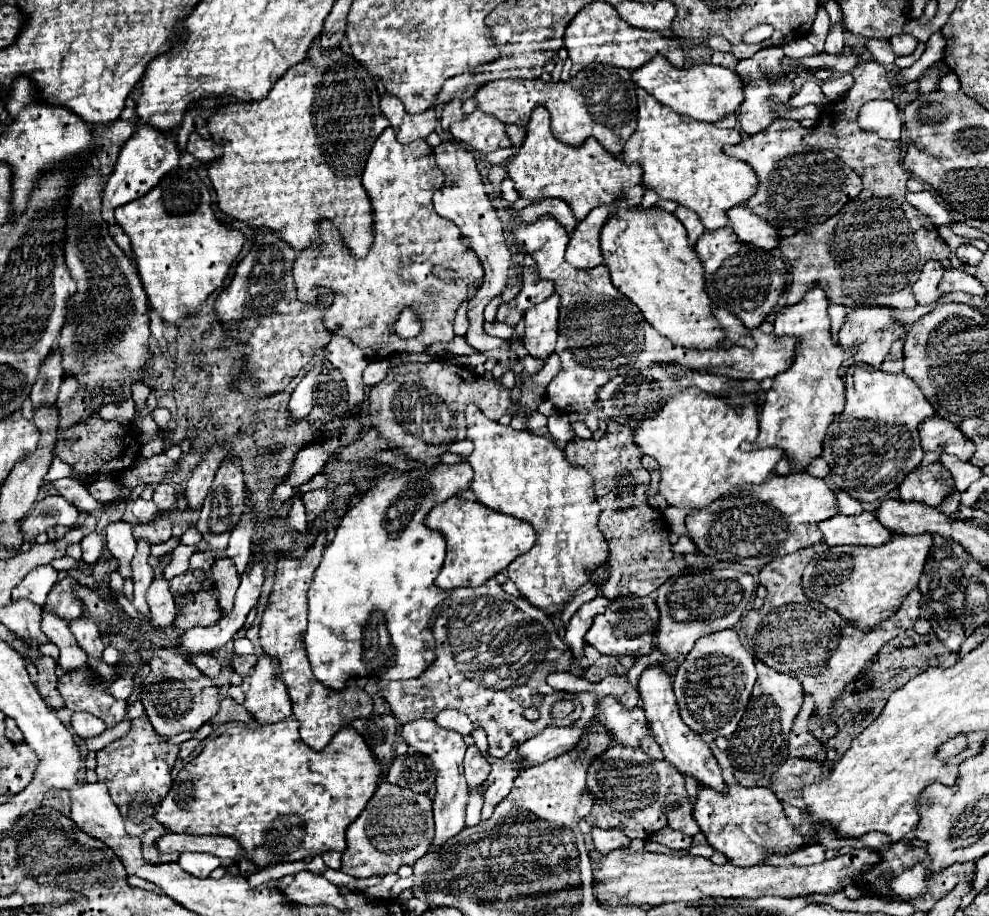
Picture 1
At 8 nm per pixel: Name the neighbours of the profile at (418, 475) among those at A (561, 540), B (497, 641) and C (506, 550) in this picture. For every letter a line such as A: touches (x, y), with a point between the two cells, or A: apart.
A: touches (472, 471)
B: touches (425, 668)
C: touches (444, 540)

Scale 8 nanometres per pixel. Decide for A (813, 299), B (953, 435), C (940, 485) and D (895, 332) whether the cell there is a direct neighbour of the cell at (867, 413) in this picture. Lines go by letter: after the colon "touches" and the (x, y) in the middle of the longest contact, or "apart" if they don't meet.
A: touches (832, 421)
B: touches (918, 431)
C: touches (907, 474)
D: touches (868, 364)

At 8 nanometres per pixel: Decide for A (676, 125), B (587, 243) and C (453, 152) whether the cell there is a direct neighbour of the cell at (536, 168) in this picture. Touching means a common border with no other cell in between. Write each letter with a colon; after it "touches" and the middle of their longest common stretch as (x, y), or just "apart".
A: touches (638, 164)
B: touches (592, 209)
C: apart

